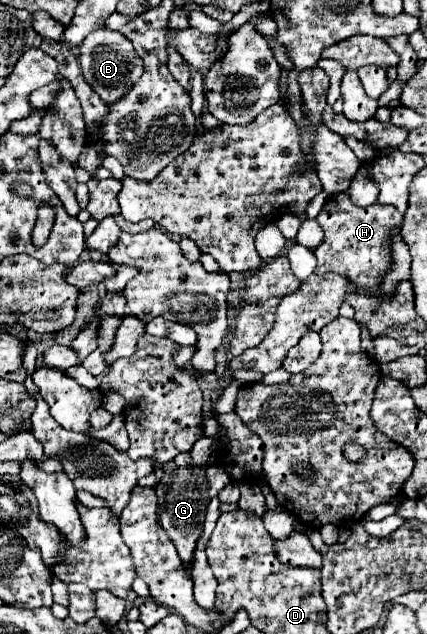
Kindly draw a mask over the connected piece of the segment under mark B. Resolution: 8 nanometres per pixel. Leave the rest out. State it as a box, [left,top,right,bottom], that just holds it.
[79,29,143,105]

